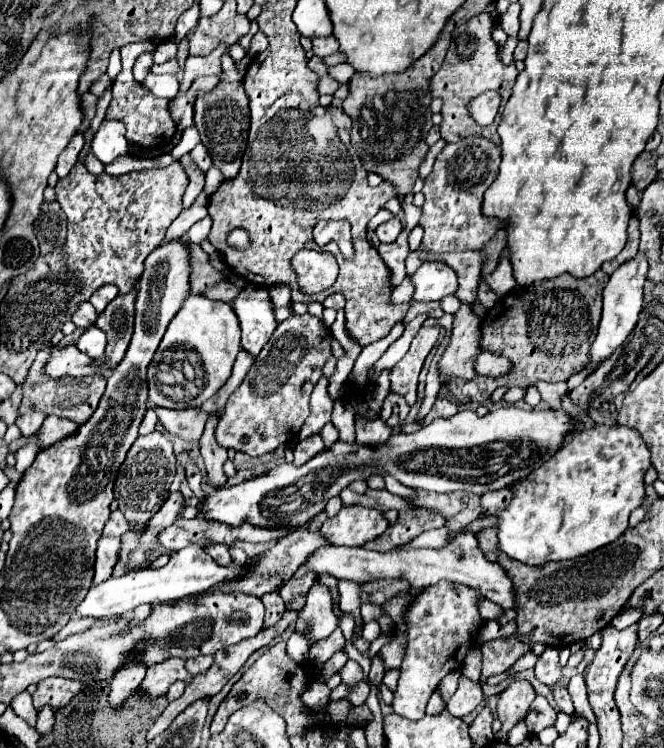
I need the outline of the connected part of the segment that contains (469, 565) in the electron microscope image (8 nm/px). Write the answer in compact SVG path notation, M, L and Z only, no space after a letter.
M469 531L459 533L457 537L453 537L453 541L449 545L445 545L441 549L411 549L411 551L379 553L379 551L367 551L363 547L325 545L325 547L319 547L305 561L305 565L317 575L329 573L337 579L351 579L357 583L369 583L375 579L395 579L395 577L407 579L413 587L437 585L439 581L461 583L461 585L467 585L467 587L481 591L483 597L491 599L499 607L505 607L505 609L513 607L511 579L505 575L505 571L499 563L493 563L483 555L475 535Z

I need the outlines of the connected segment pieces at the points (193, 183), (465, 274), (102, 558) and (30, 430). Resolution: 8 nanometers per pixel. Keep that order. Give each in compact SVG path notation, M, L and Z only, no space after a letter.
M189 153L181 157L181 165L185 167L185 173L189 175L189 187L187 187L185 195L183 195L183 207L189 209L189 207L195 203L197 195L203 191L203 179L205 179L205 173L203 173L199 167L195 167L195 163L193 163L191 157L189 157Z
M465 251L465 253L447 253L441 257L427 257L433 261L445 261L449 267L455 269L459 277L459 289L457 297L461 303L471 303L477 301L477 287L481 279L481 269L483 269L483 259L485 255L479 251Z
M101 537L99 539L99 547L97 547L97 563L95 563L95 577L93 583L101 583L105 579L109 579L111 569L117 561L117 553L119 553L119 539L111 539L111 537Z
M43 412L27 413L20 416L15 424L19 427L23 436L29 437L35 434L37 432L36 430L40 429L45 418L46 414Z

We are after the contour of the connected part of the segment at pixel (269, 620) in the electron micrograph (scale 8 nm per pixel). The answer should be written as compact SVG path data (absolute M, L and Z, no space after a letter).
M273 591L273 593L263 595L263 597L261 597L261 601L263 601L265 609L267 609L265 625L263 625L263 627L271 627L271 625L275 625L275 623L281 619L281 615L285 613L285 603L283 603L283 599L281 599L279 591Z

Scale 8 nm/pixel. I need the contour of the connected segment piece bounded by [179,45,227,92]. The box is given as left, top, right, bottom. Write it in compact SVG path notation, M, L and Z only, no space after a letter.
M219 45L207 57L189 57L184 66L184 75L180 82L179 90L185 92L191 86L191 81L199 75L219 75L221 73L221 55L225 53L227 45Z

